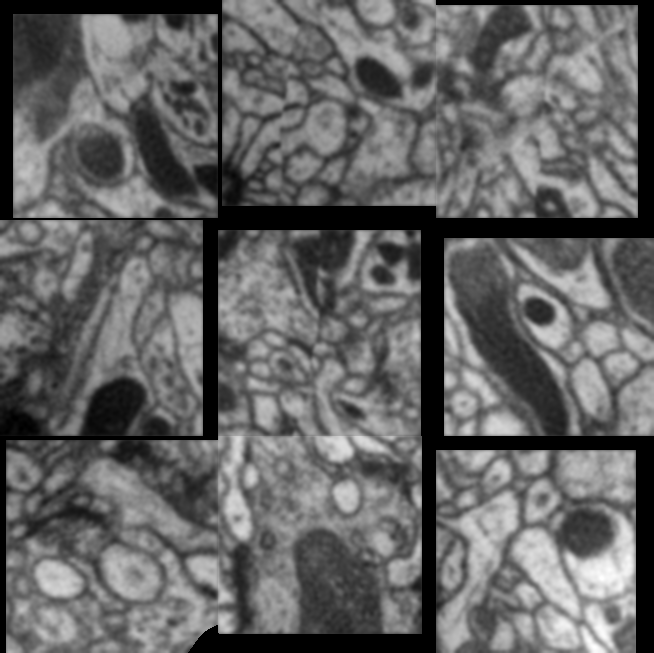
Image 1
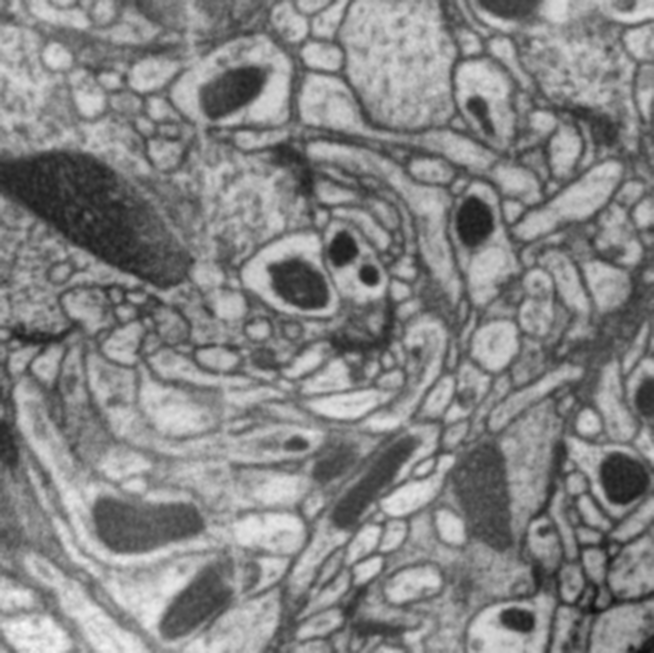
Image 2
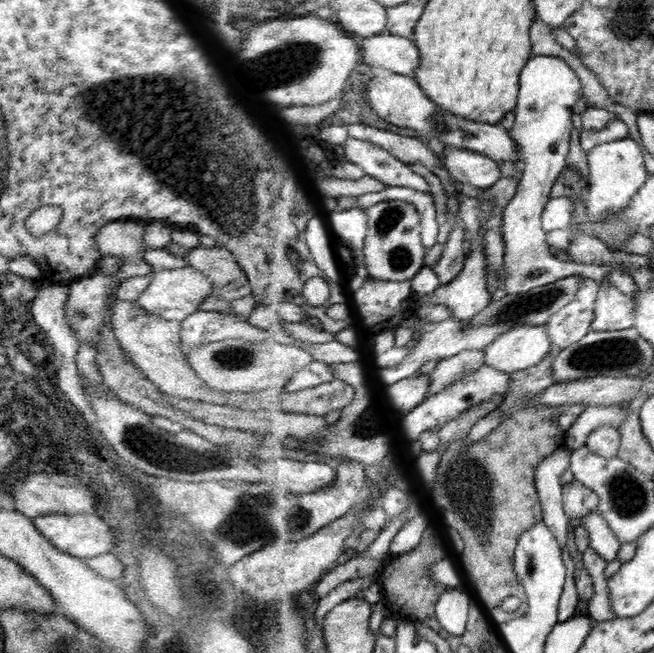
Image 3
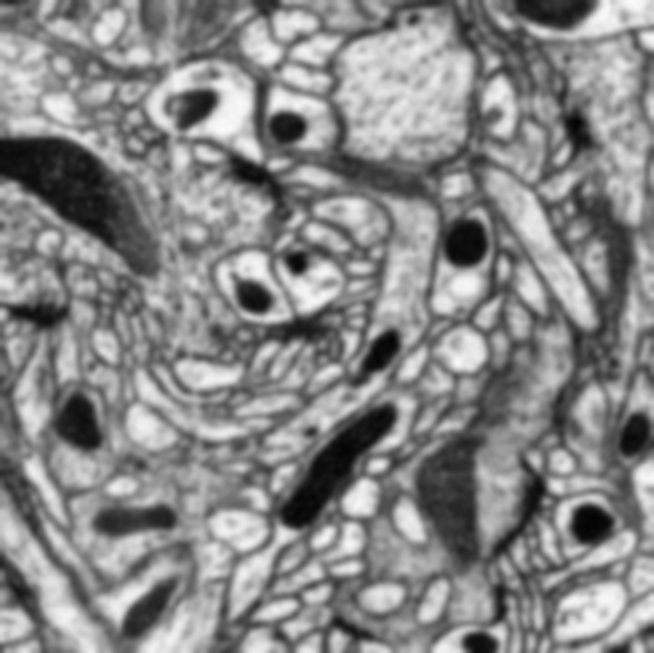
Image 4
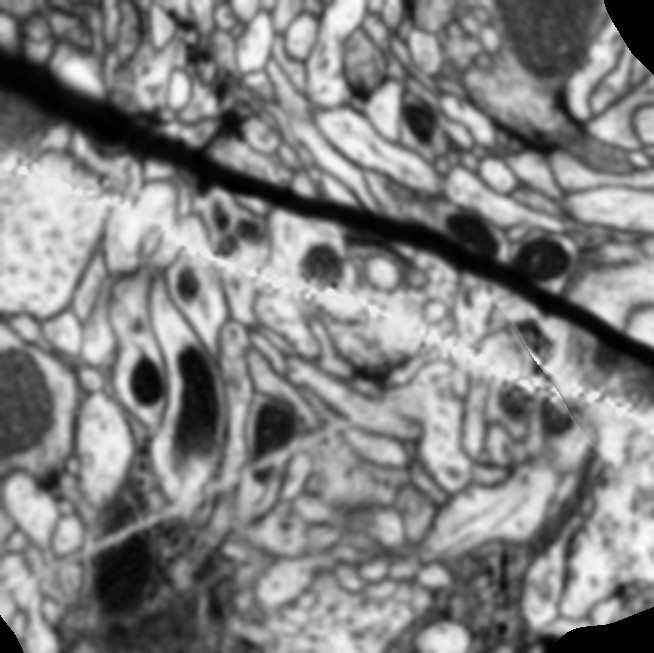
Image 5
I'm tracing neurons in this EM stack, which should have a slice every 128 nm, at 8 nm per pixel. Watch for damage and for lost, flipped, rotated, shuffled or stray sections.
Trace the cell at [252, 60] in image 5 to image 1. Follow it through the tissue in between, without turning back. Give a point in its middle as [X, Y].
[487, 528]

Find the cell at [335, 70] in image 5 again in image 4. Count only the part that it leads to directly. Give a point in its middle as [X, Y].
[586, 612]

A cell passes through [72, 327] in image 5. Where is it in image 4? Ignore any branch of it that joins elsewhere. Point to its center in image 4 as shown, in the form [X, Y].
[292, 24]

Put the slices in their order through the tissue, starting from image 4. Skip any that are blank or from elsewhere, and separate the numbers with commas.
4, 2, 3, 1, 5

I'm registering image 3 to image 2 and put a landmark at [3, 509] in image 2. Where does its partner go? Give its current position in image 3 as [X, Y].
[37, 420]

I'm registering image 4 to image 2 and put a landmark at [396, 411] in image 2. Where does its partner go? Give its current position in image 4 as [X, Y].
[342, 401]

